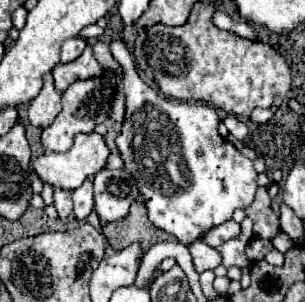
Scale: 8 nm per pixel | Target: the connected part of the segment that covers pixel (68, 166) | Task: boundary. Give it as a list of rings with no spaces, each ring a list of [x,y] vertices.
[[[79,134],[75,136],[75,144],[71,148],[71,152],[63,152],[63,154],[57,154],[57,152],[45,152],[43,156],[39,156],[35,162],[33,162],[33,170],[37,172],[37,176],[51,184],[53,188],[63,188],[63,190],[75,190],[79,188],[87,178],[95,176],[99,170],[105,168],[107,164],[107,158],[109,158],[111,150],[107,148],[105,140],[101,134]]]

